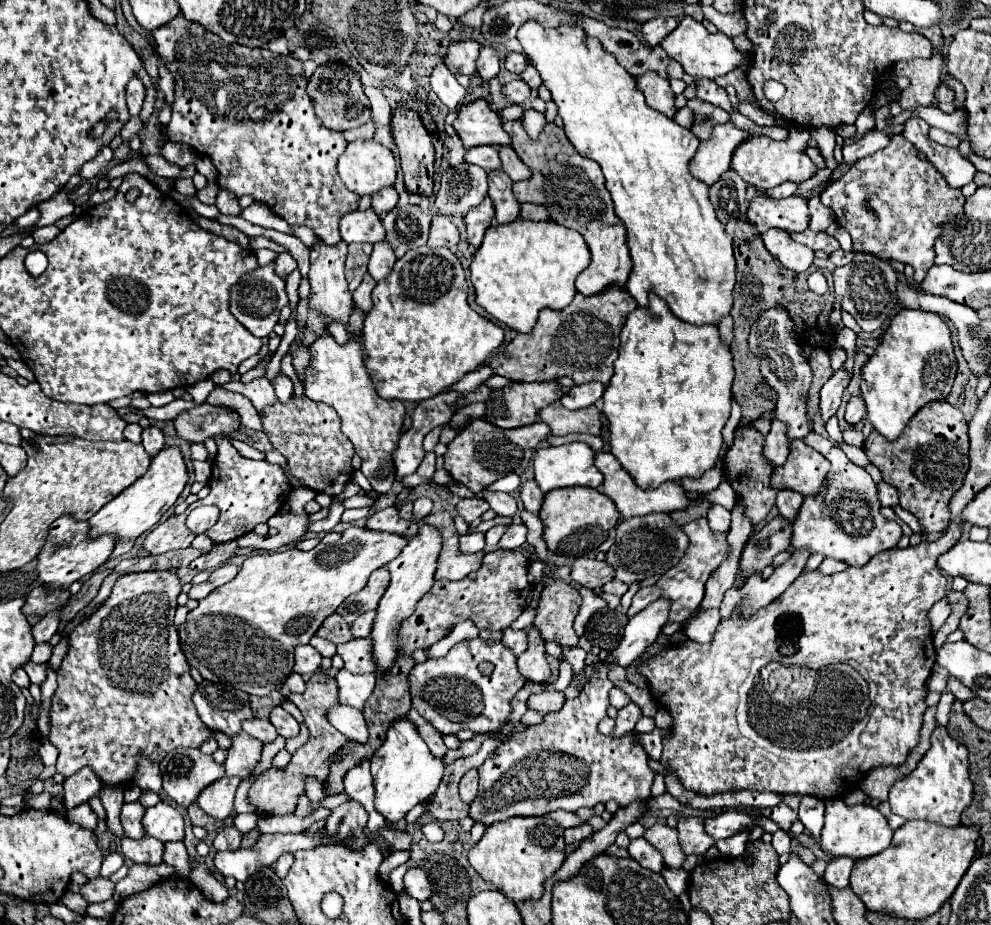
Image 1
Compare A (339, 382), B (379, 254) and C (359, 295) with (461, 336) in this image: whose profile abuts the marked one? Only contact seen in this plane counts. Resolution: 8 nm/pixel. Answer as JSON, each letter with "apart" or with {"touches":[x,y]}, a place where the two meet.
{"A":{"touches":[371,378]},"B":{"touches":[389,272]},"C":{"touches":[371,298]}}

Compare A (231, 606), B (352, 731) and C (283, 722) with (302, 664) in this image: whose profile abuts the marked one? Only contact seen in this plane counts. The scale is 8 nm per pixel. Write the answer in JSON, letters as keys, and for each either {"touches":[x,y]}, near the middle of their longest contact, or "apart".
{"A":{"touches":[294,654]},"B":"apart","C":"apart"}

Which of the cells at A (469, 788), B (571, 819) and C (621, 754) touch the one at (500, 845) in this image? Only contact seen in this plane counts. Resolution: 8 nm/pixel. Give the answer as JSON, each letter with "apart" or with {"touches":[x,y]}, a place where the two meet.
{"A":"apart","B":{"touches":[557,821]},"C":{"touches":[518,815]}}

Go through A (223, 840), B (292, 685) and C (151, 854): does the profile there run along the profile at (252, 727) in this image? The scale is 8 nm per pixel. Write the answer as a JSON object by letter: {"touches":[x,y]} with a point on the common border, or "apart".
{"A":"apart","B":"apart","C":"apart"}

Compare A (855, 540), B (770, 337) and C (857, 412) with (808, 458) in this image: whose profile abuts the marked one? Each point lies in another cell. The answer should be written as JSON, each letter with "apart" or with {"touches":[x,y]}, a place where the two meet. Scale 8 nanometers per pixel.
{"A":{"touches":[826,479]},"B":{"touches":[794,441]},"C":"apart"}

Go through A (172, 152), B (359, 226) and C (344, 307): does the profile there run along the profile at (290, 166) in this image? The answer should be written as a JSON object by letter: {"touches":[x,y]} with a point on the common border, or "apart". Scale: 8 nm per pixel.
{"A":{"touches":[183,143]},"B":{"touches":[339,222]},"C":{"touches":[327,243]}}

